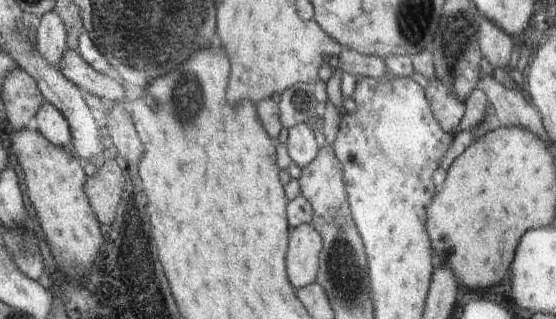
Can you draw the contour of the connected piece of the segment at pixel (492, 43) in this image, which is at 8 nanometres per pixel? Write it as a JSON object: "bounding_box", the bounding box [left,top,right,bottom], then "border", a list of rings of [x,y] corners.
{"bounding_box":[478,17,516,69],"border":[[[485,17],[478,32],[478,45],[482,57],[486,58],[494,69],[508,68],[512,58],[512,48],[516,39],[505,34]]]}

